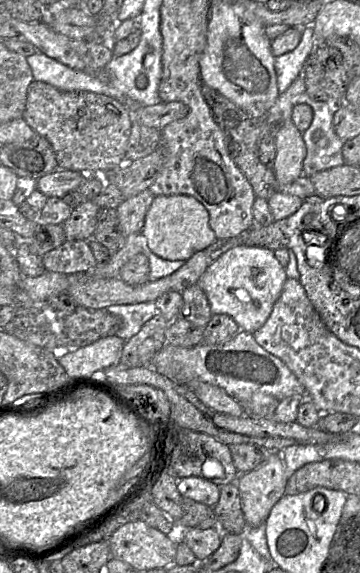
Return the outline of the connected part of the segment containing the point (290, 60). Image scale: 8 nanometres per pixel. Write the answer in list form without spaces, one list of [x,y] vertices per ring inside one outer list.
[[[313,25],[301,28],[302,38],[292,51],[275,57],[275,72],[279,93],[283,93],[298,77],[302,67],[305,67],[310,54],[315,49],[315,31]]]

